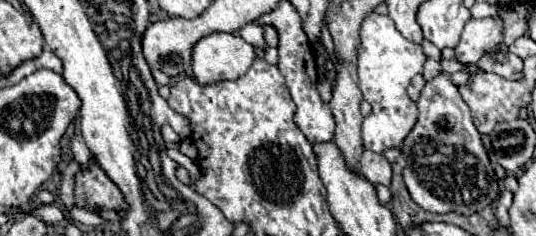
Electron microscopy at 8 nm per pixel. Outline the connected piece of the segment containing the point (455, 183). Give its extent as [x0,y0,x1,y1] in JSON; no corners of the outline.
[401,71,499,215]

